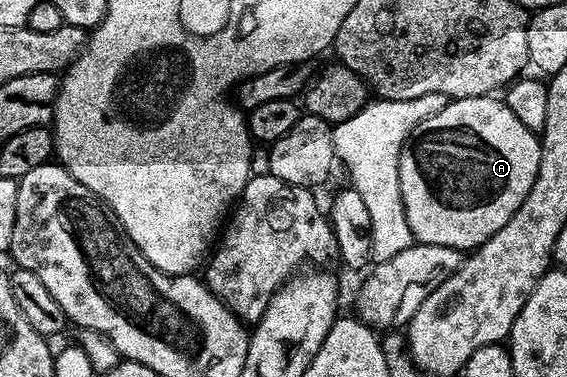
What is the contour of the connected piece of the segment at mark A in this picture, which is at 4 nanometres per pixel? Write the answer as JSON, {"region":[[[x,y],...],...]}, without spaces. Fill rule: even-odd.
{"region":[[[486,96],[483,98],[458,98],[451,100],[435,116],[423,120],[405,138],[405,143],[401,145],[399,152],[399,188],[396,193],[401,195],[401,203],[407,216],[407,224],[411,228],[414,239],[423,244],[443,244],[447,248],[455,248],[462,252],[472,252],[478,246],[482,246],[523,204],[523,200],[531,192],[531,184],[535,184],[535,176],[539,172],[539,160],[541,159],[541,139],[536,133],[529,131],[523,126],[522,121],[511,112],[511,108],[497,96]]]}

